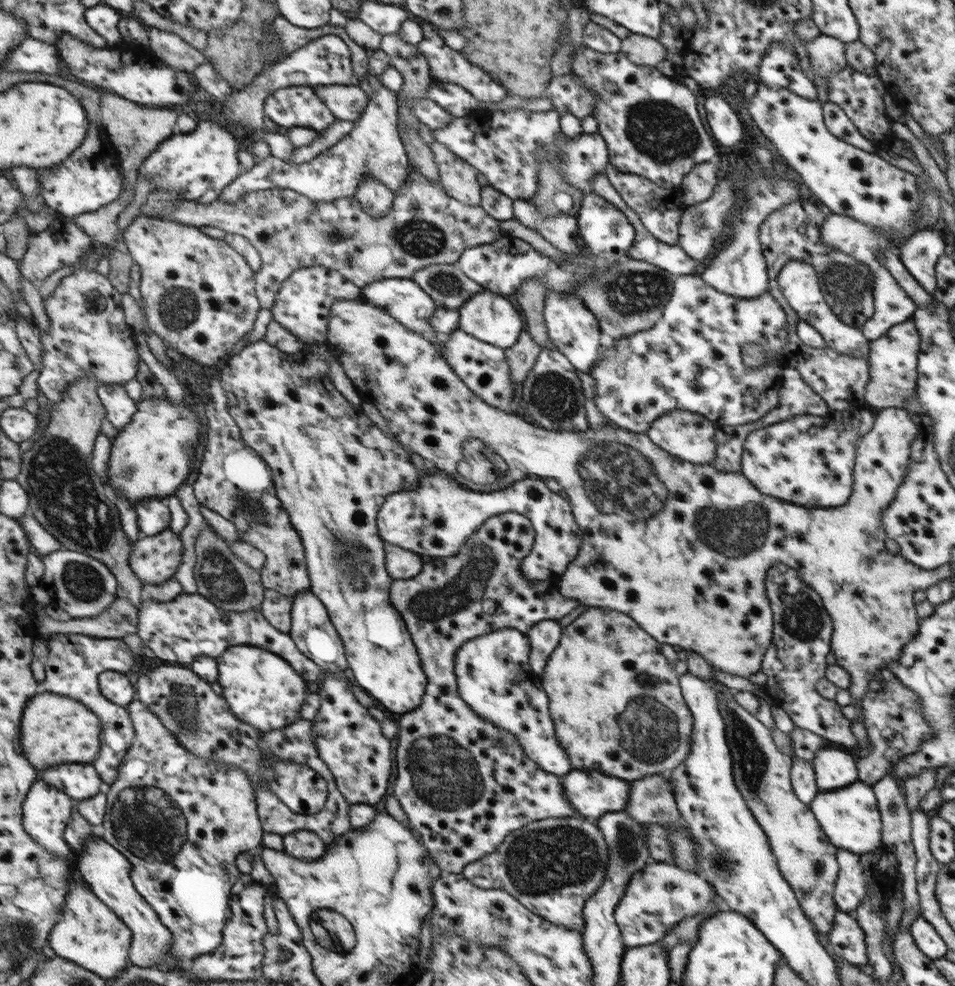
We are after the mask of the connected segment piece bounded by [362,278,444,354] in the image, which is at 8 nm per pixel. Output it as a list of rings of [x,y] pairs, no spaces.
[[[404,278],[382,279],[368,284],[366,288],[363,288],[363,294],[365,294],[362,296],[363,301],[384,309],[384,311],[394,316],[394,319],[400,321],[404,327],[408,327],[426,337],[426,339],[430,340],[430,343],[434,344],[434,347],[438,348],[438,353],[442,354],[442,349],[444,349],[443,337],[439,336],[438,332],[430,324],[430,318],[433,318],[439,306],[434,302],[433,297],[421,288],[417,281]]]

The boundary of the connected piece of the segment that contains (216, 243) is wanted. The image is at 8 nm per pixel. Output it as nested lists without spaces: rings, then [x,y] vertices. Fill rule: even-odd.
[[[138,216],[123,232],[129,252],[142,268],[142,309],[149,328],[168,344],[175,344],[177,352],[196,360],[212,371],[212,366],[232,354],[236,344],[256,329],[262,308],[257,292],[257,272],[249,260],[227,238],[216,239],[202,233],[200,227],[182,224],[154,216]]]

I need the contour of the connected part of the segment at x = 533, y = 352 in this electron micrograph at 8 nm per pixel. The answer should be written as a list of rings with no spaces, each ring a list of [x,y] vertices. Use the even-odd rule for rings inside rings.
[[[528,331],[522,332],[517,342],[512,347],[505,349],[506,357],[510,364],[510,376],[513,377],[513,386],[519,391],[519,387],[526,380],[528,372],[532,370],[540,348]]]

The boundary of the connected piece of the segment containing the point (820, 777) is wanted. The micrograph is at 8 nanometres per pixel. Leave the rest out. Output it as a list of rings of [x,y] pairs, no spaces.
[[[823,748],[812,761],[819,792],[840,790],[858,780],[856,760],[844,750]]]

